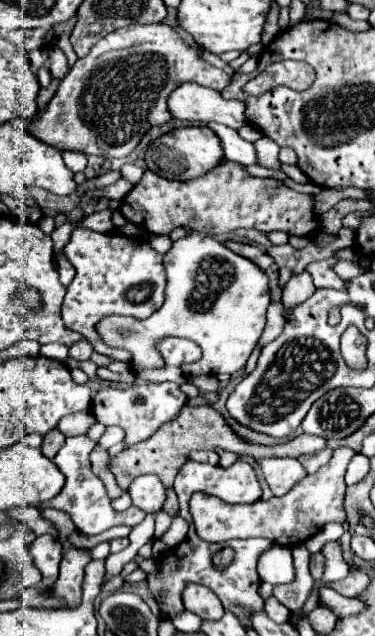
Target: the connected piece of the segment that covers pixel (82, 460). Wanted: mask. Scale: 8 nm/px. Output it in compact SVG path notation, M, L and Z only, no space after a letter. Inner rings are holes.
M74 436L74 438L66 438L66 444L60 448L60 452L54 456L54 464L58 466L58 470L66 476L66 484L62 488L60 494L56 494L52 500L48 502L42 502L40 506L36 506L38 510L46 510L46 508L56 508L56 510L62 510L66 512L72 522L76 524L76 530L80 534L86 534L86 536L94 536L94 534L100 534L112 526L127 525L134 527L144 520L146 513L140 510L138 507L132 505L128 510L124 512L117 512L112 510L112 504L110 504L110 498L104 490L104 484L102 480L92 472L92 464L90 464L90 452L94 450L94 440L86 438L86 436ZM76 504L82 504L78 508L78 516L76 516Z

